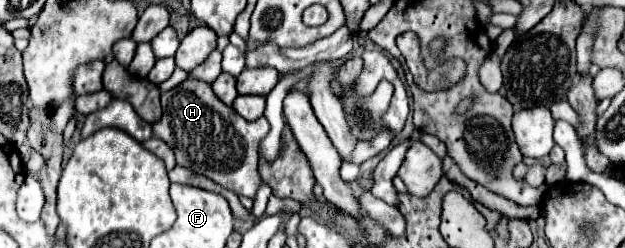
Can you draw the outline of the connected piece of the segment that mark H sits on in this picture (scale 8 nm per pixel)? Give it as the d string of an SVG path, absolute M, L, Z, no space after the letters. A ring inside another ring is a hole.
M187 77L181 85L163 93L161 105L163 117L153 125L153 135L173 149L177 165L205 175L237 195L253 199L257 187L263 183L257 171L257 145L269 133L269 121L265 117L245 121L233 107L215 97L211 85L195 81L193 77Z

